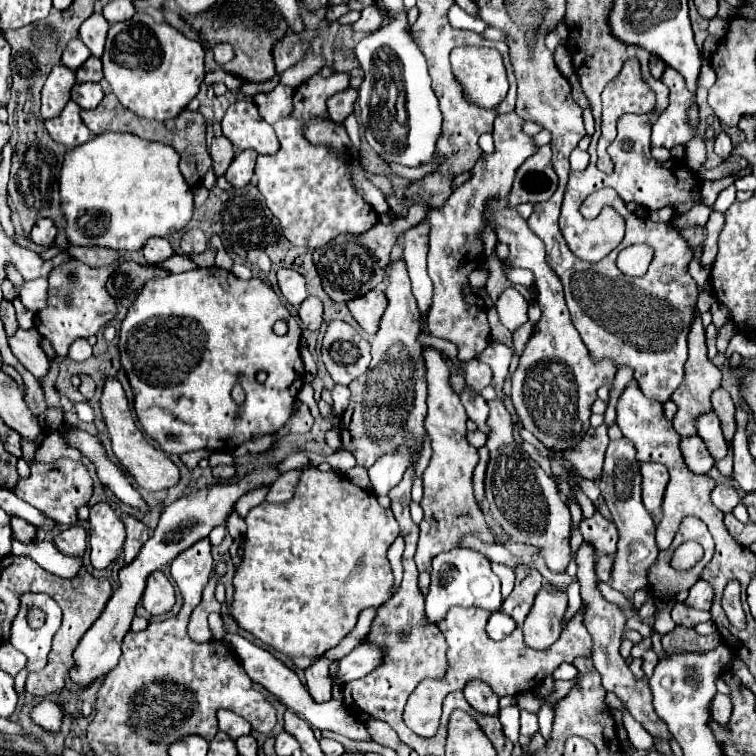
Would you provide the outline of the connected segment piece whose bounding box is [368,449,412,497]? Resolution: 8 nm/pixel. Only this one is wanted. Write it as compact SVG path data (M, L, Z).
M400 449L394 455L384 455L368 469L372 491L376 493L376 497L388 495L390 489L400 483L402 473L410 465L408 463L408 455L410 453L412 453L412 449Z

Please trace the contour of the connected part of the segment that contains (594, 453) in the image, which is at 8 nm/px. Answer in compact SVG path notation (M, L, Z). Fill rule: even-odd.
M600 425L596 429L590 427L574 449L562 453L574 465L574 469L586 479L600 479L606 445L610 441L606 429L606 425Z

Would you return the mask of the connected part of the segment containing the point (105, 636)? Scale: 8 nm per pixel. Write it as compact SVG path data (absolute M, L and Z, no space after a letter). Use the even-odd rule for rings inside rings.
M274 465L266 467L266 469L258 469L248 473L242 481L238 483L222 483L222 485L214 485L210 489L200 489L200 491L192 491L190 495L180 497L178 501L174 501L172 505L168 505L158 521L158 527L154 529L152 537L142 545L138 557L130 563L124 565L118 573L120 577L120 587L114 591L114 595L110 597L108 605L104 607L102 615L94 621L94 625L88 629L88 633L84 633L84 637L80 639L76 651L74 651L74 667L70 671L70 683L74 687L78 687L80 691L90 687L96 679L104 677L110 669L114 669L114 665L120 659L120 645L124 635L130 629L130 621L134 617L134 609L136 603L140 601L144 587L146 587L146 579L152 571L158 571L162 567L166 567L170 561L174 561L178 557L178 553L182 553L184 549L188 549L194 541L200 541L204 537L208 537L208 533L212 531L212 527L222 525L230 511L234 509L234 503L238 501L240 495L244 495L246 491L260 487L260 485L268 485L272 481L276 481L278 473L274 469Z

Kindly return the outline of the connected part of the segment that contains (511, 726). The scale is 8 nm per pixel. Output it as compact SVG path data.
M510 705L506 709L500 709L500 723L504 727L504 735L514 743L518 741L520 733L518 733L518 721L520 721L520 709L516 705Z

